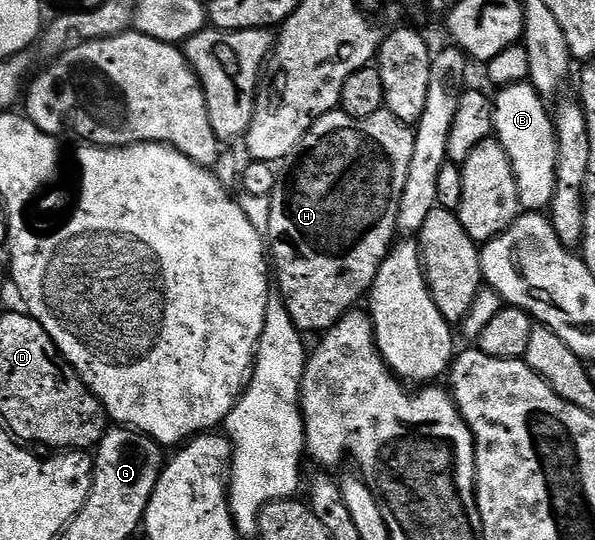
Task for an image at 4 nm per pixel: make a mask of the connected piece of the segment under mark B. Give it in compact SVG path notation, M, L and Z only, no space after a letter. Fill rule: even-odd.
M527 82L504 86L496 94L499 95L493 98L493 134L513 164L520 207L527 212L546 211L557 188L557 140L548 103Z

